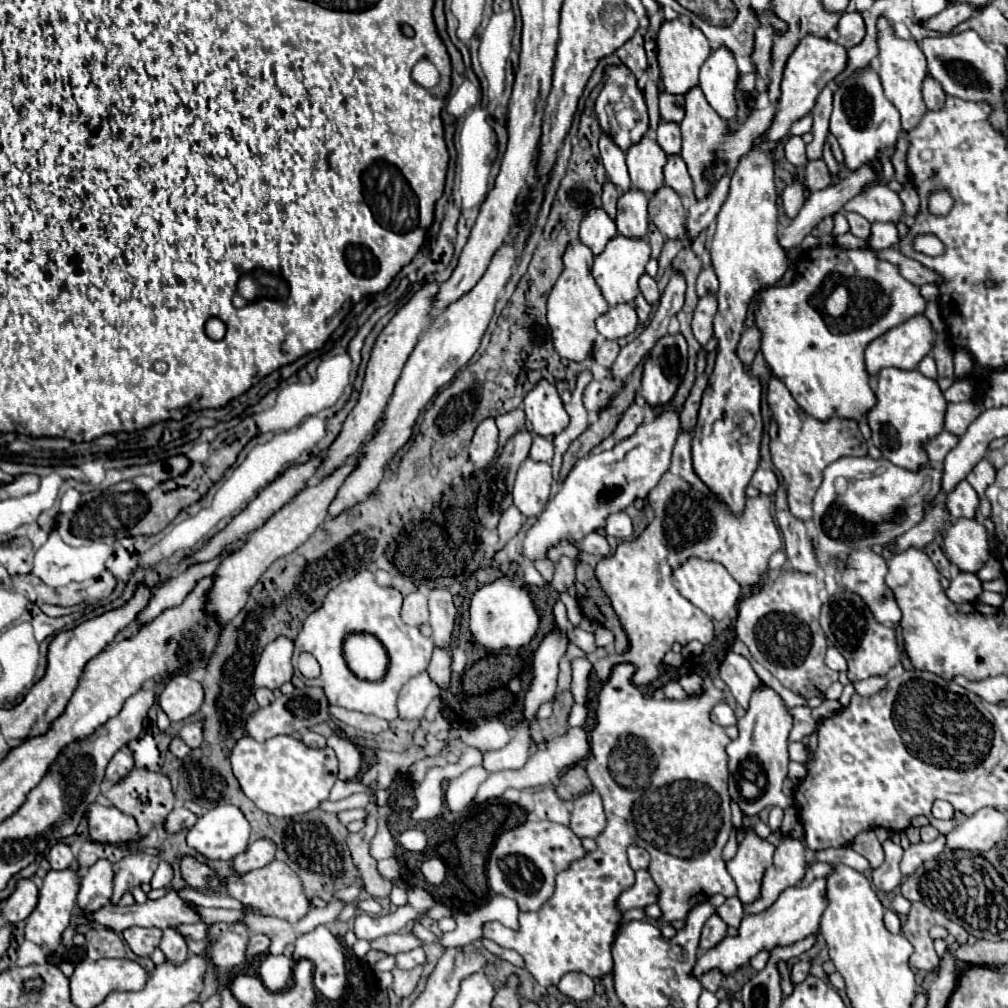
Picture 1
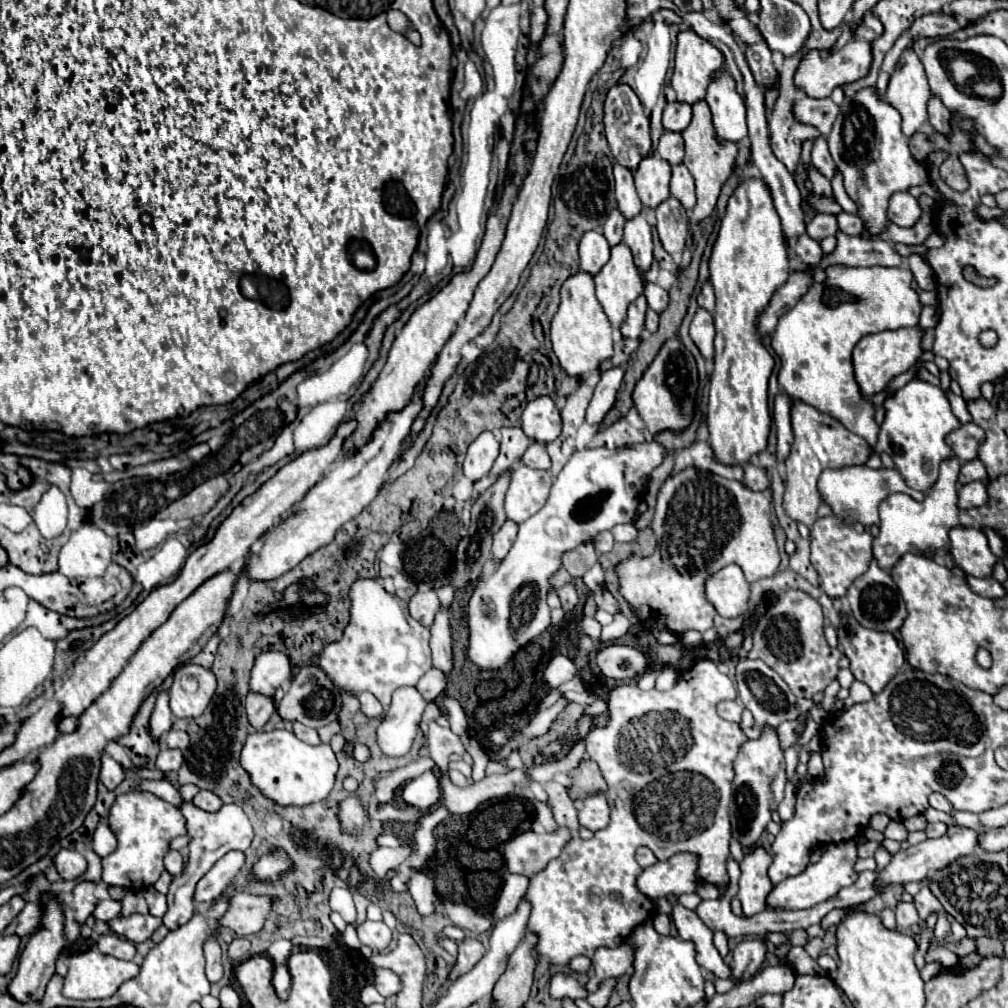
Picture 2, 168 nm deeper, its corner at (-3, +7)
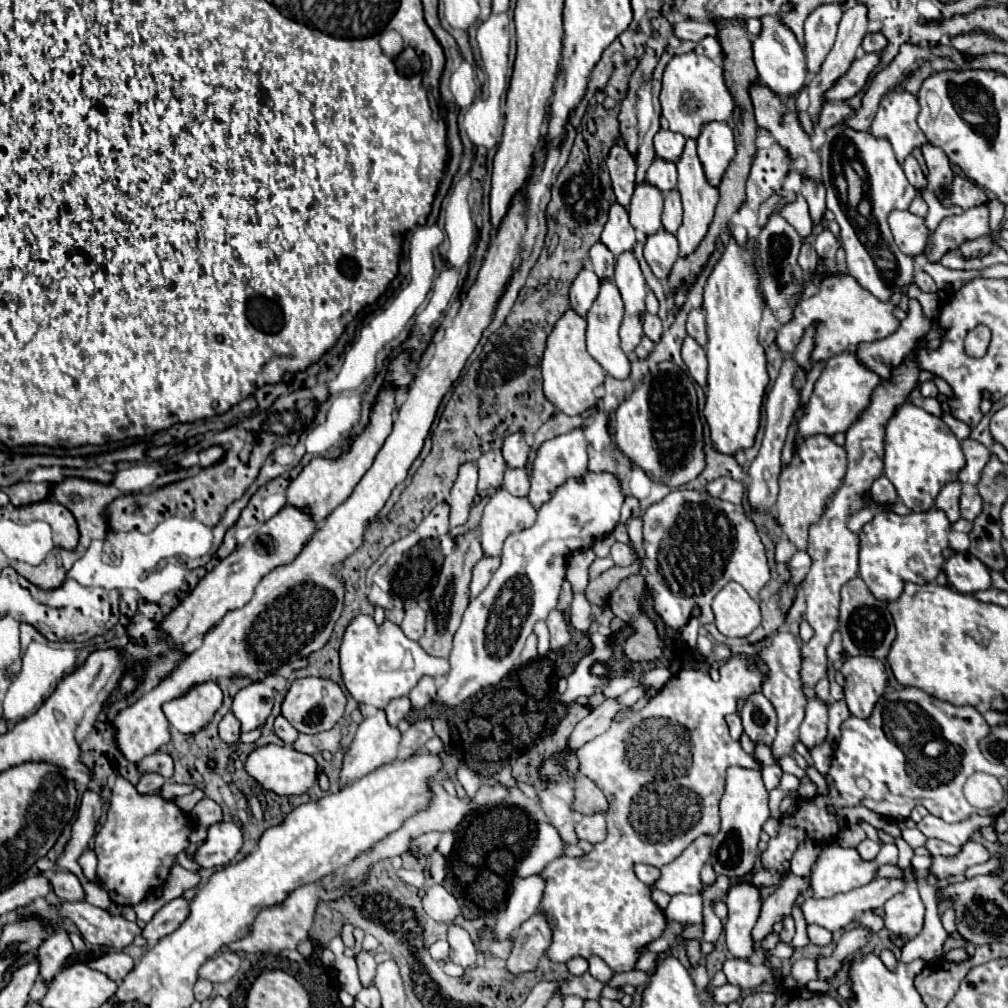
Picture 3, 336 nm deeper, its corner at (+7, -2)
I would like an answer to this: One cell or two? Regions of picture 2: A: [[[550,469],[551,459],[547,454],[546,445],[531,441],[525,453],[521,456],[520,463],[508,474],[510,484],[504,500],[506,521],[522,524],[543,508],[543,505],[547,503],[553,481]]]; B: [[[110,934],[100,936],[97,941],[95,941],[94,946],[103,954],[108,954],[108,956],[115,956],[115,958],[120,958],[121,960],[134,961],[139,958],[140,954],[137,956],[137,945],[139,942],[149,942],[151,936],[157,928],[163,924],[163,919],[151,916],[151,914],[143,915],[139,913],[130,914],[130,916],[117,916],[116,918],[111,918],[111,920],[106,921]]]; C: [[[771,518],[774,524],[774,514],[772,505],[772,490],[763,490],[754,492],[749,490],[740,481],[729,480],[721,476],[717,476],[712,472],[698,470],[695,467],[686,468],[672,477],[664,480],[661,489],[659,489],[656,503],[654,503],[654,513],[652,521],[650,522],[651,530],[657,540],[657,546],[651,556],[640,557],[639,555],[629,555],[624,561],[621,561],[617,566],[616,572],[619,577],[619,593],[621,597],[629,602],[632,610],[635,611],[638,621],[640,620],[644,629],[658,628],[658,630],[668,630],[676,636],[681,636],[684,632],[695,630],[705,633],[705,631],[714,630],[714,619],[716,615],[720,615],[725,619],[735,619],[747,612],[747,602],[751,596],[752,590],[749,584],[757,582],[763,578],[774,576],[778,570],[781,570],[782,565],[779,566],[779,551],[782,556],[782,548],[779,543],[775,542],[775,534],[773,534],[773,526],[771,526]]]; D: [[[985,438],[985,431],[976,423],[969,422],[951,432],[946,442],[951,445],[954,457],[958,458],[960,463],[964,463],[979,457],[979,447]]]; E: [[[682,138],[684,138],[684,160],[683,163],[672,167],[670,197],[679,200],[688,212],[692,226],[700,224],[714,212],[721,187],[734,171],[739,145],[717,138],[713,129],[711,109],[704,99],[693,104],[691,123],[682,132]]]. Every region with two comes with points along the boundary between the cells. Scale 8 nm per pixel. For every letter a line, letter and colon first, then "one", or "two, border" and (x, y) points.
A: two, border (520, 463), (535, 469), (549, 471)
B: two, border (111, 933), (115, 933), (137, 944)
C: two, border (749, 583), (734, 563), (727, 564), (713, 573), (704, 583), (703, 592), (718, 614)
D: one
E: two, border (683, 163), (693, 178), (695, 188), (695, 203), (690, 213)

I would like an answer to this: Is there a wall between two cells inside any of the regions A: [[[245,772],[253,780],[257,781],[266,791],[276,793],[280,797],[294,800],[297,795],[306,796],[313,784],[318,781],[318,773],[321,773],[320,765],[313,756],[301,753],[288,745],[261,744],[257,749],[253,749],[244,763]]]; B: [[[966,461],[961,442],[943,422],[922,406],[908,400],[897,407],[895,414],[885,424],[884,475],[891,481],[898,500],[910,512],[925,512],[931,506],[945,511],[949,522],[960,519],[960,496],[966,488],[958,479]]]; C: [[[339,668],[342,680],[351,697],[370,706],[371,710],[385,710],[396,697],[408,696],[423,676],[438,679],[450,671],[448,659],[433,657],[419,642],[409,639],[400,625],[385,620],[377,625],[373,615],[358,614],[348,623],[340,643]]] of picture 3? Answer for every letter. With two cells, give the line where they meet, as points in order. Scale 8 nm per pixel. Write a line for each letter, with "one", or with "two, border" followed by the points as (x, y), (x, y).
A: one
B: two, border (957, 479), (949, 480), (940, 489), (933, 503), (934, 505)
C: one

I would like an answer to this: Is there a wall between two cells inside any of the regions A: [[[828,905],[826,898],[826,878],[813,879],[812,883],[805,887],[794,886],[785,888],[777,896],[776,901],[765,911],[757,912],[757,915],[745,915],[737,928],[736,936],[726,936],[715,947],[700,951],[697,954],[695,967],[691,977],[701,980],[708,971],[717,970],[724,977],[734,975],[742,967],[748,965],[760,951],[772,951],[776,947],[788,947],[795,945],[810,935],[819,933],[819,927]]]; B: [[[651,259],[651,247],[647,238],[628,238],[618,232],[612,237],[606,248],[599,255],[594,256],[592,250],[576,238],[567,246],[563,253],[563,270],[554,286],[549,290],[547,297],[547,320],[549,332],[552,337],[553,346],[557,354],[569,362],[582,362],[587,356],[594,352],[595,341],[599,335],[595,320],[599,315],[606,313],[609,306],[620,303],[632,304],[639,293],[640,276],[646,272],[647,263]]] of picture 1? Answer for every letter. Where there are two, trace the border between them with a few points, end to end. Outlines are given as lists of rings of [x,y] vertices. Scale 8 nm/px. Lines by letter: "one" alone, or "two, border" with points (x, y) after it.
A: one
B: two, border (595, 256), (591, 265), (591, 275), (609, 305)

